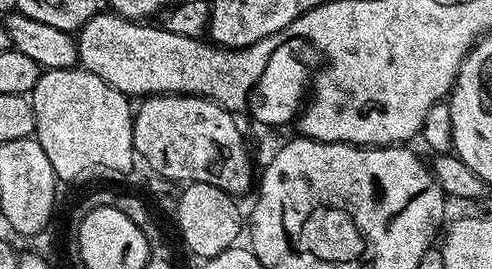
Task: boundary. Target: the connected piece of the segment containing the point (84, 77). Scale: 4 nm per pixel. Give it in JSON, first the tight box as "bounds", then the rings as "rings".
{"bounds":[29,67,137,182],"rings":[[[82,67],[74,69],[49,69],[40,72],[37,79],[37,87],[33,87],[33,91],[29,94],[29,100],[33,111],[35,112],[35,131],[34,138],[41,143],[41,151],[45,151],[45,156],[49,159],[49,163],[53,163],[53,171],[56,178],[60,182],[75,181],[78,177],[83,177],[86,173],[127,173],[131,169],[131,164],[137,161],[135,152],[135,144],[133,143],[133,127],[135,119],[133,116],[133,105],[127,94],[117,91],[113,87],[109,87],[109,83],[105,83],[105,79],[101,79],[97,75],[93,75],[91,70]]]}

